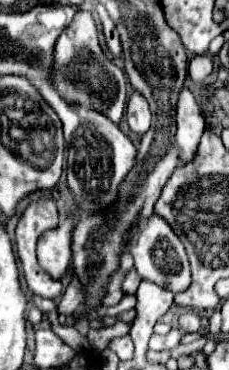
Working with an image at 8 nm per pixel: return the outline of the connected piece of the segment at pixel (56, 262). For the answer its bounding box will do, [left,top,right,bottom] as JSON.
[38,219,72,279]

